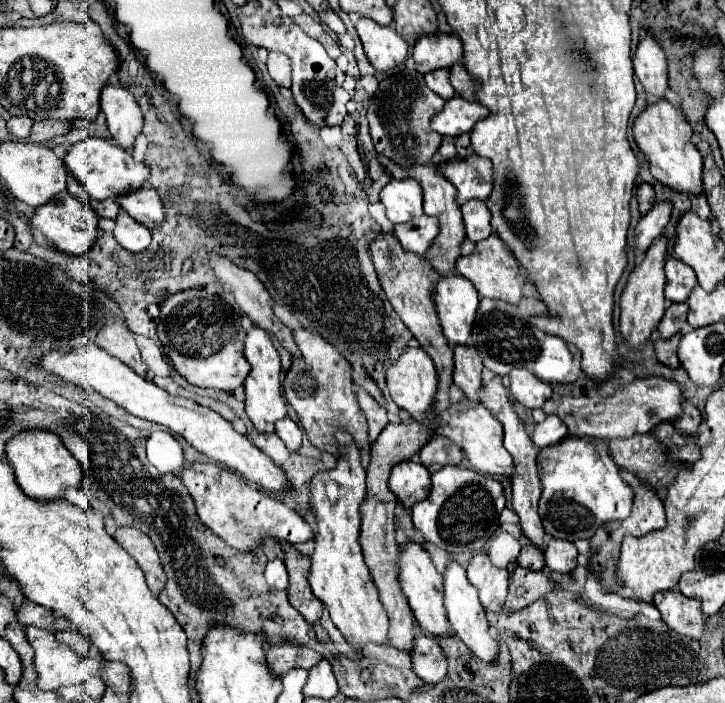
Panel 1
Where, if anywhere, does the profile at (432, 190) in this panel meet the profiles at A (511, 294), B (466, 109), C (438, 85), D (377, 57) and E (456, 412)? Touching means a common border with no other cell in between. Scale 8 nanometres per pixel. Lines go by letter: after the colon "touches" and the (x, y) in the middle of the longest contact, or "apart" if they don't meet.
A: touches (454, 262)
B: apart
C: apart
D: apart
E: apart

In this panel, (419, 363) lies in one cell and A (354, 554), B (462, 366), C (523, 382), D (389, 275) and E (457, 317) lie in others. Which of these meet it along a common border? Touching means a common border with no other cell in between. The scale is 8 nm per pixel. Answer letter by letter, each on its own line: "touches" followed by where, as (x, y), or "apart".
A: apart
B: apart
C: apart
D: touches (437, 378)
E: apart

